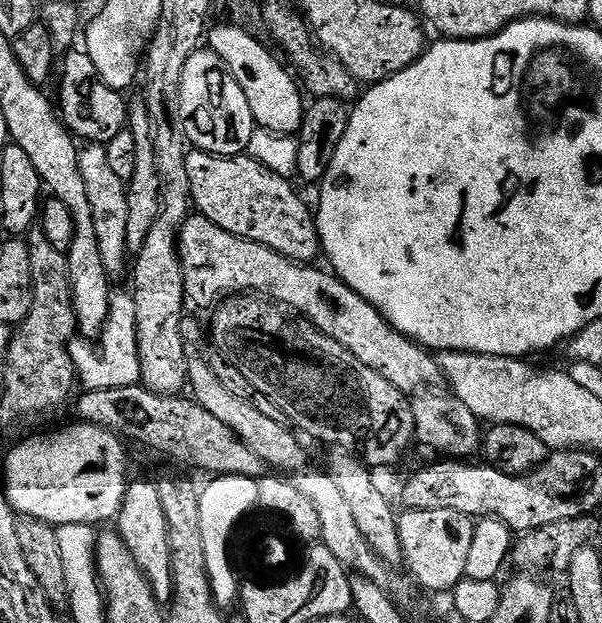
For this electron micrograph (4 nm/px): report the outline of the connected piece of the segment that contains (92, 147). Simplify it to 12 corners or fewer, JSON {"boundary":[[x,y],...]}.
{"boundary":[[106,145],[79,151],[108,278],[129,270],[127,183]]}

